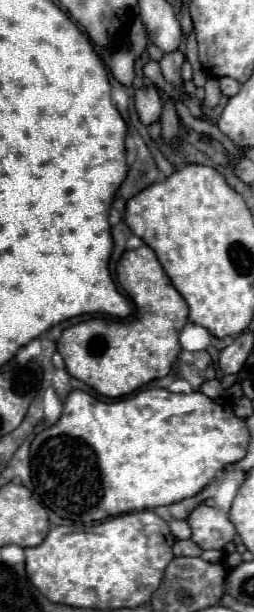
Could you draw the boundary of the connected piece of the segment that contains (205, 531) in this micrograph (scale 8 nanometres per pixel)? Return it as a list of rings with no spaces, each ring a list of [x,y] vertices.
[[[207,504],[197,506],[189,514],[191,540],[201,550],[223,550],[235,538],[235,526],[229,522],[227,512]]]

